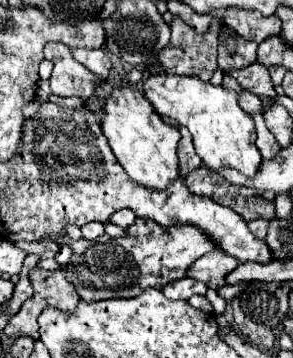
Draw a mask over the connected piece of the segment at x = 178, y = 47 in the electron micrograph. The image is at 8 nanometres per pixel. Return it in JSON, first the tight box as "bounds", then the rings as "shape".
{"bounds":[159,18,221,80],"shape":[[[175,18],[171,24],[171,42],[161,50],[159,62],[169,74],[187,74],[209,80],[217,66],[217,36],[221,20],[215,18],[209,32],[199,36],[183,20]]]}

